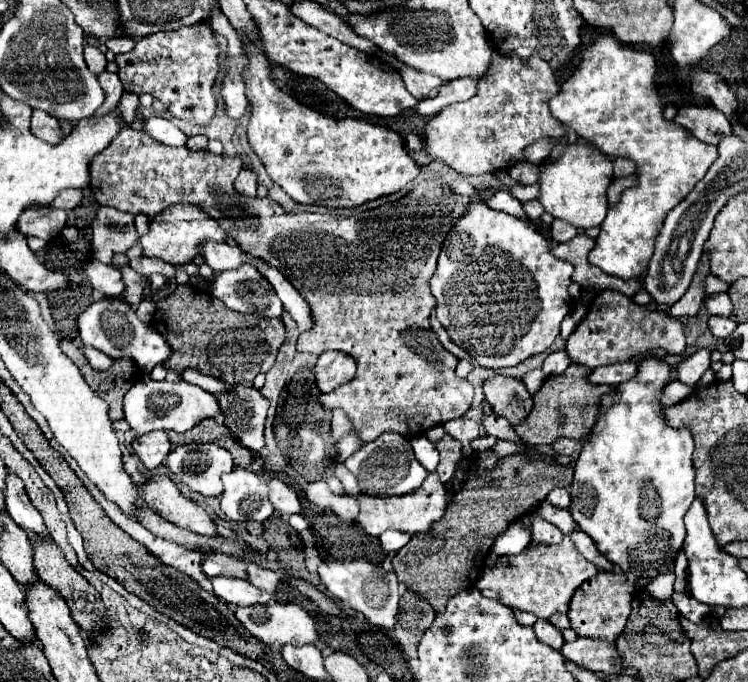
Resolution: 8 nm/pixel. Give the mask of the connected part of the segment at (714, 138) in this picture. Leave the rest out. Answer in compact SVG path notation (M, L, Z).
M682 106L676 112L674 122L688 128L698 140L706 144L718 144L732 132L726 116L714 106Z

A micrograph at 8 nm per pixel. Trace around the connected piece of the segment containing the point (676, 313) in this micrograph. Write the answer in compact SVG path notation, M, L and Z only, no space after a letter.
M708 250L702 252L698 270L696 270L696 274L692 278L692 284L690 284L688 292L666 314L672 316L672 318L696 316L696 312L698 312L700 304L702 304L702 298L704 298L704 280L706 280L706 276L710 276L710 252Z

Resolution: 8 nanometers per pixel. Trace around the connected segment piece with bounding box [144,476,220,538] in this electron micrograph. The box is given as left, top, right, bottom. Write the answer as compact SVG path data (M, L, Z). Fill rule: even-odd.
M152 476L148 478L144 486L144 502L154 512L158 512L168 522L176 524L178 528L186 528L194 534L206 536L206 538L218 538L214 522L206 514L204 508L200 508L190 498L182 496L174 482L166 476Z

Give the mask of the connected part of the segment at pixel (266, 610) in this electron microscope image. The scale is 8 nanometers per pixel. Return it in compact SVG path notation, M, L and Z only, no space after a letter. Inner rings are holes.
M254 604L244 606L236 610L236 618L244 624L244 628L258 640L262 640L268 646L304 646L318 642L318 634L314 628L314 620L308 616L306 610L302 610L296 604Z

